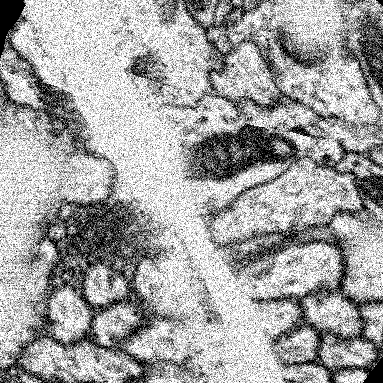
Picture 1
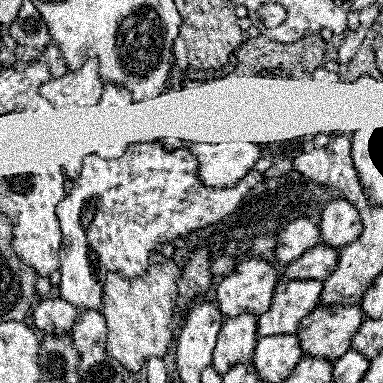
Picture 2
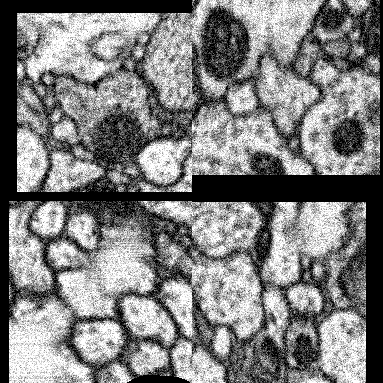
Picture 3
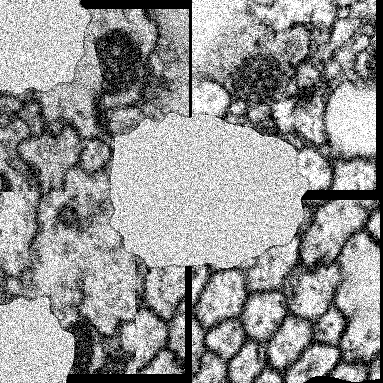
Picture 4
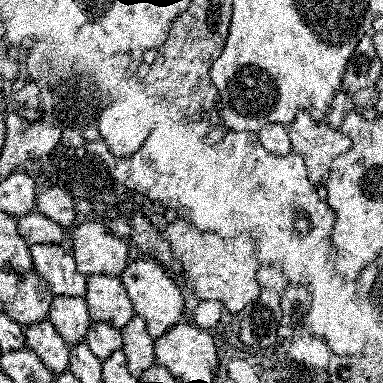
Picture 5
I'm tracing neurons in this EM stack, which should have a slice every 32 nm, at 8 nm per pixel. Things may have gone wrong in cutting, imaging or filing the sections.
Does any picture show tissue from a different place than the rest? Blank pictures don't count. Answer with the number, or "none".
none

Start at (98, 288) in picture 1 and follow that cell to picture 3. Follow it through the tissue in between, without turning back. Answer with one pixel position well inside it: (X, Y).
(82, 226)

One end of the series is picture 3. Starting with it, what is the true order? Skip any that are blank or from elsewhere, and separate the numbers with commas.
3, 2, 5, 4, 1

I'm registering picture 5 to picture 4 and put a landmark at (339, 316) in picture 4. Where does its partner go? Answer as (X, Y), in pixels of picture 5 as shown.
(0, 324)

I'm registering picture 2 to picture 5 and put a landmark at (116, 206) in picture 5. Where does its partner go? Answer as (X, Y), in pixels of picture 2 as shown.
(225, 245)

